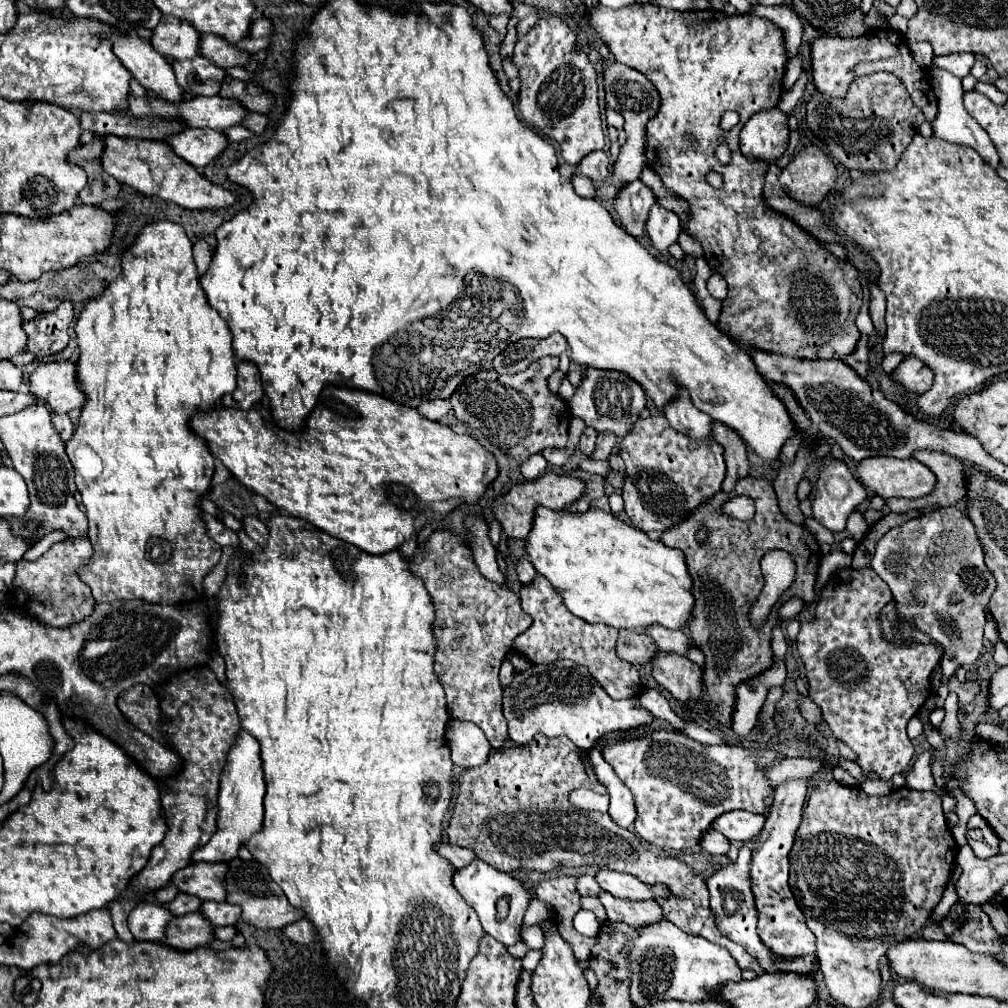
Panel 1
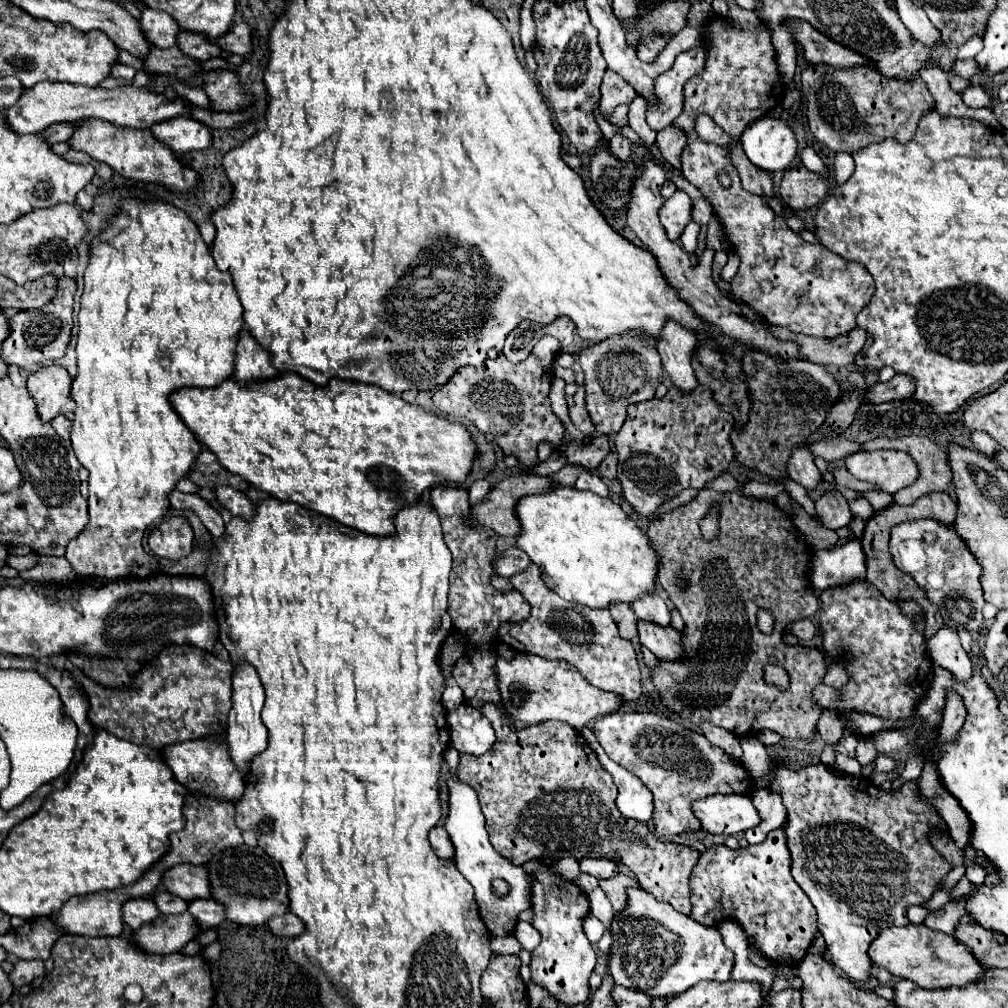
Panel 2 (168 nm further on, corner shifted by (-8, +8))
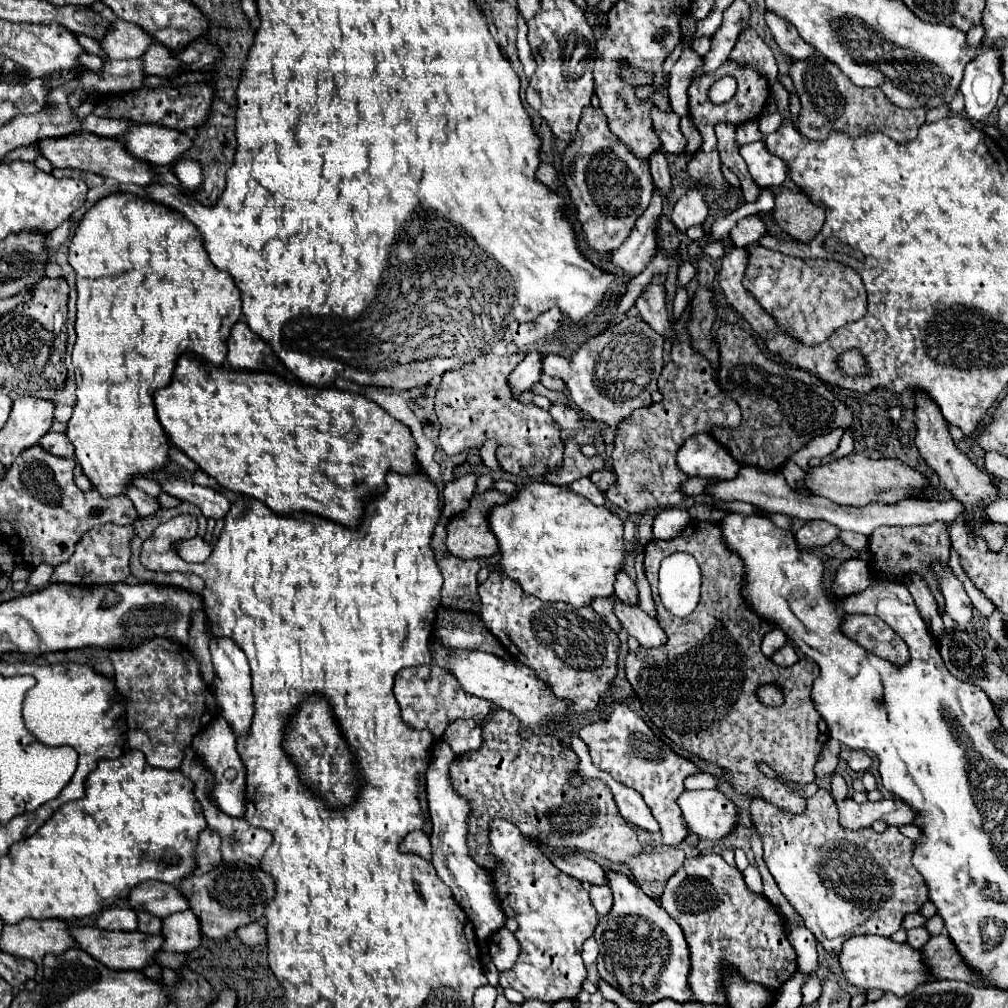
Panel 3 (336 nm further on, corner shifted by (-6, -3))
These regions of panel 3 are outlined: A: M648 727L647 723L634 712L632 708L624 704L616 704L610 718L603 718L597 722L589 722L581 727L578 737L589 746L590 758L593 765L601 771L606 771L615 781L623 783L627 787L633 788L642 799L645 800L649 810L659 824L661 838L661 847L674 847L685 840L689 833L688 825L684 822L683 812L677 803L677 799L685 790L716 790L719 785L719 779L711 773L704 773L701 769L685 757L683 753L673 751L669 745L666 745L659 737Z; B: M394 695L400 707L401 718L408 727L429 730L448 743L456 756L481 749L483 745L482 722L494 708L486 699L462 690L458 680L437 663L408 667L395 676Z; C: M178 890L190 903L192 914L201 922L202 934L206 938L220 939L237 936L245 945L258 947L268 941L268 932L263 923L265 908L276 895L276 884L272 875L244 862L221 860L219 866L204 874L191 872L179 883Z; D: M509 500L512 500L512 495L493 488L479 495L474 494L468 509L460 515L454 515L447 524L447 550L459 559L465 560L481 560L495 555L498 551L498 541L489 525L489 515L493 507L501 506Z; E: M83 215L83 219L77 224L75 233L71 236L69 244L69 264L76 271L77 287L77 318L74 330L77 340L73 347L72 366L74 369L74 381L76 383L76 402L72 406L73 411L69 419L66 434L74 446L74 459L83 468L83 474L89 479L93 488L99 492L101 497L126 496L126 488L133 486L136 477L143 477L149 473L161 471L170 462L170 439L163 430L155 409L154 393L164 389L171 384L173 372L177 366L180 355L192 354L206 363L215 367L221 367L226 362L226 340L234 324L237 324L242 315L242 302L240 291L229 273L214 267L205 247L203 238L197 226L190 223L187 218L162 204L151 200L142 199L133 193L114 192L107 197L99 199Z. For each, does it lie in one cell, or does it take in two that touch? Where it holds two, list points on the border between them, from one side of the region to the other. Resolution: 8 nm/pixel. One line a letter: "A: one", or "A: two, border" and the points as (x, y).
A: two, border (702, 772), (691, 774), (684, 781), (686, 789)
B: two, border (481, 724), (471, 719), (457, 718), (444, 729), (441, 735), (442, 738)
C: two, border (262, 921), (254, 921), (241, 926), (236, 931), (236, 935)
D: one
E: one

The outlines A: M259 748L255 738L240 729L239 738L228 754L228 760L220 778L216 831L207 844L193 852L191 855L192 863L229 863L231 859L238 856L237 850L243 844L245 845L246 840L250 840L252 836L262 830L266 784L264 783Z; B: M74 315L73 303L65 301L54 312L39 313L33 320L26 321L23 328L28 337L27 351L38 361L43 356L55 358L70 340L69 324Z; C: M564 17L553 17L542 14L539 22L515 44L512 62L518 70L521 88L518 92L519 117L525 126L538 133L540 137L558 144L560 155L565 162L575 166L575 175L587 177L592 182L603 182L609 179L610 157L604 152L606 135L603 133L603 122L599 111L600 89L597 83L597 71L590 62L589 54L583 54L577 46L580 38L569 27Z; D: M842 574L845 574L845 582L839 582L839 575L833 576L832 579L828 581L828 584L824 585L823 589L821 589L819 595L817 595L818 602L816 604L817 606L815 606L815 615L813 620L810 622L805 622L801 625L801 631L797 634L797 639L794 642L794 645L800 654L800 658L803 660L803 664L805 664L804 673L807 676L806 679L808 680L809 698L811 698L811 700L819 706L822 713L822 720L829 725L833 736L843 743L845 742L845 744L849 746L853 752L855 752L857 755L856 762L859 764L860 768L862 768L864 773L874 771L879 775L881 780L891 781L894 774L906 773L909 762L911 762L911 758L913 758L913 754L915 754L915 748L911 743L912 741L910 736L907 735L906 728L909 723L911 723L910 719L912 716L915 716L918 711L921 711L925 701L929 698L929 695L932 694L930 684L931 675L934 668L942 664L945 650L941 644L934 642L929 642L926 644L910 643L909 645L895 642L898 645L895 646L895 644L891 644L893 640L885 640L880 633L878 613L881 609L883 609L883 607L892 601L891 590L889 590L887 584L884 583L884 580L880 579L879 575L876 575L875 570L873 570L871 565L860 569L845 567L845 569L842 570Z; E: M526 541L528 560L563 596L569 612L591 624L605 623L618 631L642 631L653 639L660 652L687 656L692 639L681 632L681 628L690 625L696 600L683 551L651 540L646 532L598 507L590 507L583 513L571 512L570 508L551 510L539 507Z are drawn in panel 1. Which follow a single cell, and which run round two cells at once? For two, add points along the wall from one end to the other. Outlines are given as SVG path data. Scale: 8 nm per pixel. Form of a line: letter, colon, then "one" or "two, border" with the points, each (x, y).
A: one
B: one
C: two, border (602, 150), (590, 151), (576, 167)
D: one
E: two, border (680, 630), (654, 625), (647, 626), (642, 631)

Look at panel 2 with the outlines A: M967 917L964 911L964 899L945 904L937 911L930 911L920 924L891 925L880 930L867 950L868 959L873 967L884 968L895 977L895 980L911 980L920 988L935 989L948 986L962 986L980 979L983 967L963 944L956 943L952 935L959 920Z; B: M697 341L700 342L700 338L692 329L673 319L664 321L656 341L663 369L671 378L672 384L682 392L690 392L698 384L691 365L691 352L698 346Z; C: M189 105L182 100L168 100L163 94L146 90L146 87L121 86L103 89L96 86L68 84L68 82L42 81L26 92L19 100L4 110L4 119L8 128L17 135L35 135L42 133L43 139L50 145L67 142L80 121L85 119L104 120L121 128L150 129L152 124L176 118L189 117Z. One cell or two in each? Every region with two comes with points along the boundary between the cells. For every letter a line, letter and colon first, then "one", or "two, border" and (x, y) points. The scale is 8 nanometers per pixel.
A: two, border (921, 923), (931, 930), (951, 935)
B: one
C: two, border (77, 123), (52, 123), (42, 132)

